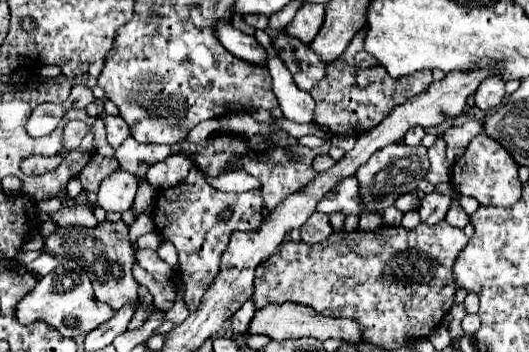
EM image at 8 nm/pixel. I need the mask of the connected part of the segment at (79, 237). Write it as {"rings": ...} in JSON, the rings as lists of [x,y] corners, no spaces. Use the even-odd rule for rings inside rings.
{"rings":[[[104,221],[96,227],[82,225],[56,225],[56,231],[46,235],[46,251],[54,257],[74,259],[90,277],[96,297],[108,303],[112,309],[120,309],[124,303],[138,301],[138,283],[132,275],[136,263],[136,251],[132,249],[128,225],[122,221]]]}

